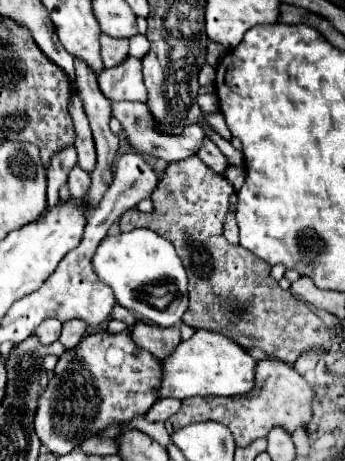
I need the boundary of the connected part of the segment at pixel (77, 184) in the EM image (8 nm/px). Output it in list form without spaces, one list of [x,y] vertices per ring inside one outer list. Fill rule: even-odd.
[[[78,164],[72,168],[70,176],[68,176],[68,186],[70,186],[70,194],[72,198],[84,198],[88,188],[90,188],[90,174],[84,172]]]

